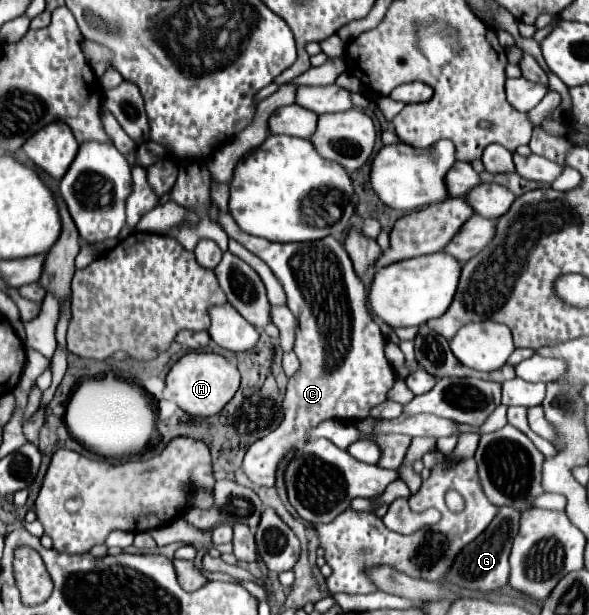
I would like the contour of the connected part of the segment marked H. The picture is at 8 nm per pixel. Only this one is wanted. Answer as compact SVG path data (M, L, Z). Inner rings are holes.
M189 352L181 356L167 372L163 398L173 400L181 410L185 410L191 416L213 416L227 404L227 400L231 400L237 388L239 370L233 364L229 364L223 356L213 352Z

